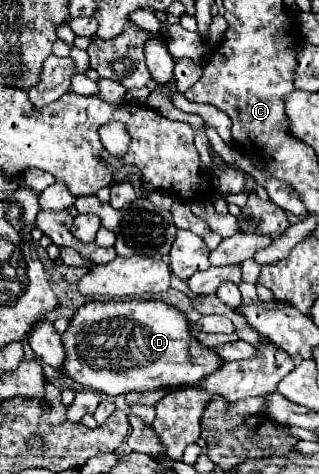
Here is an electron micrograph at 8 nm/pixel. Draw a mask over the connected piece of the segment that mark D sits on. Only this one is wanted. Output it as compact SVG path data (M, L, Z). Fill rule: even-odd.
M88 301L70 319L62 335L66 361L62 373L72 381L116 397L130 391L154 391L178 385L192 385L206 379L222 365L222 359L210 349L200 345L188 329L186 315L164 301Z

